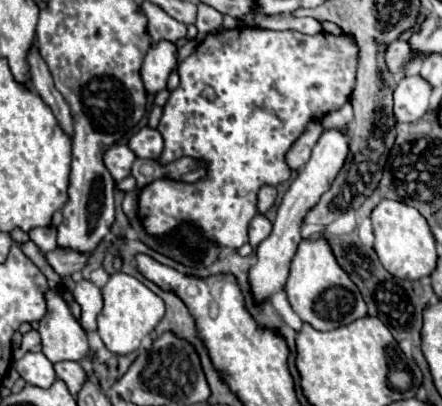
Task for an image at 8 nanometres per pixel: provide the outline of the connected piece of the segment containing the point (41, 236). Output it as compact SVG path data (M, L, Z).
M53 226L33 228L33 230L29 230L29 238L31 238L43 252L55 250L55 246L57 246L57 230L55 230Z

